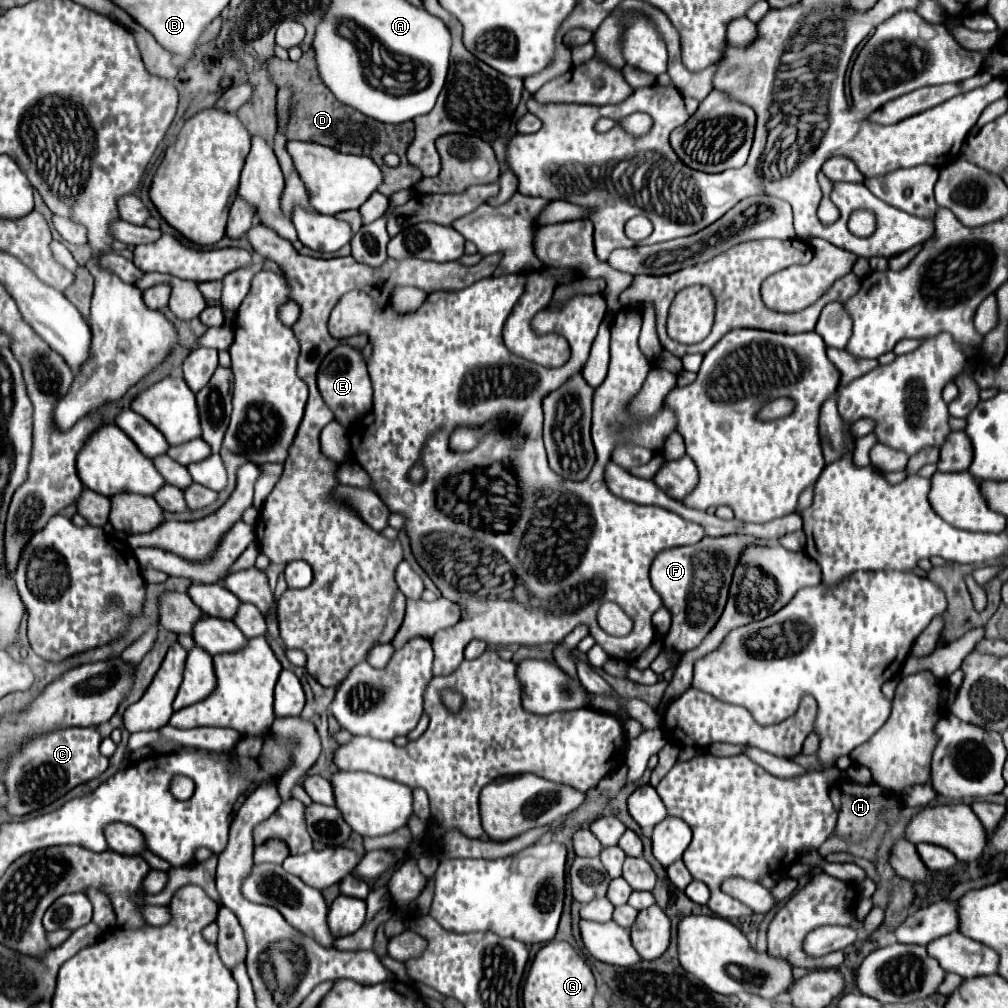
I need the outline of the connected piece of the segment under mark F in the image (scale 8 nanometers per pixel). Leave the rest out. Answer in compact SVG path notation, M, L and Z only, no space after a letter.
M730 534L722 538L706 536L694 546L666 548L654 558L650 566L650 582L658 592L658 596L662 598L662 604L672 614L672 628L664 640L666 648L688 652L694 650L704 640L704 636L712 630L714 622L720 618L726 606L732 572L738 566L742 552L748 546L762 546L762 544L764 540L744 534Z

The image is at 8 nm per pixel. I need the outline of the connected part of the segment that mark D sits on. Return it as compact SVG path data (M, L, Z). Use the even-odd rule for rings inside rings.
M308 50L302 54L298 62L292 60L278 60L276 56L268 60L268 74L270 80L278 88L288 88L292 92L290 100L290 118L286 122L284 134L288 140L306 140L306 142L320 142L322 146L330 146L338 152L344 154L358 154L358 156L370 156L380 170L384 170L384 180L378 188L380 194L392 196L398 190L412 188L416 180L422 178L420 170L414 170L414 166L408 164L406 160L406 150L414 138L414 124L412 122L402 122L402 124L384 124L376 122L374 118L368 118L360 114L358 110L344 106L334 98L334 94L320 82L320 76L316 74L316 64L314 64L314 50ZM386 152L396 152L400 156L400 166L398 168L388 168L382 162L382 156Z

